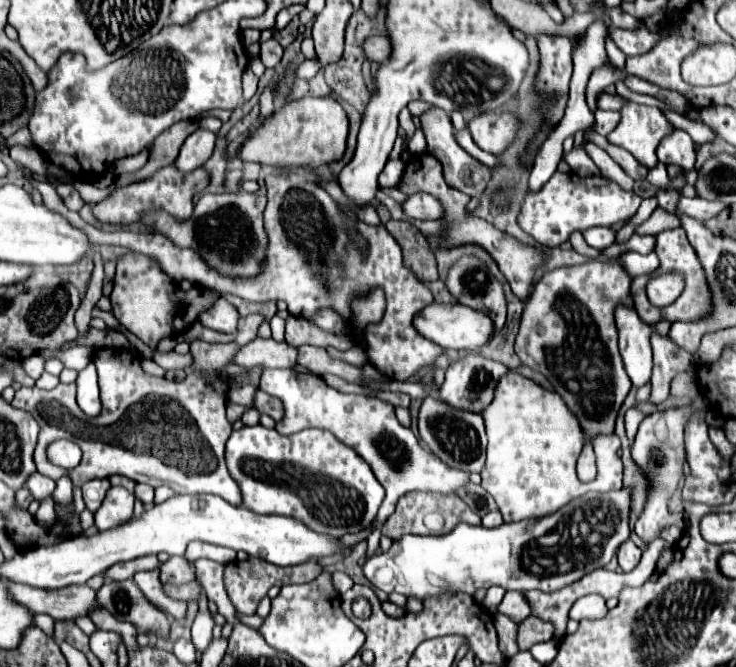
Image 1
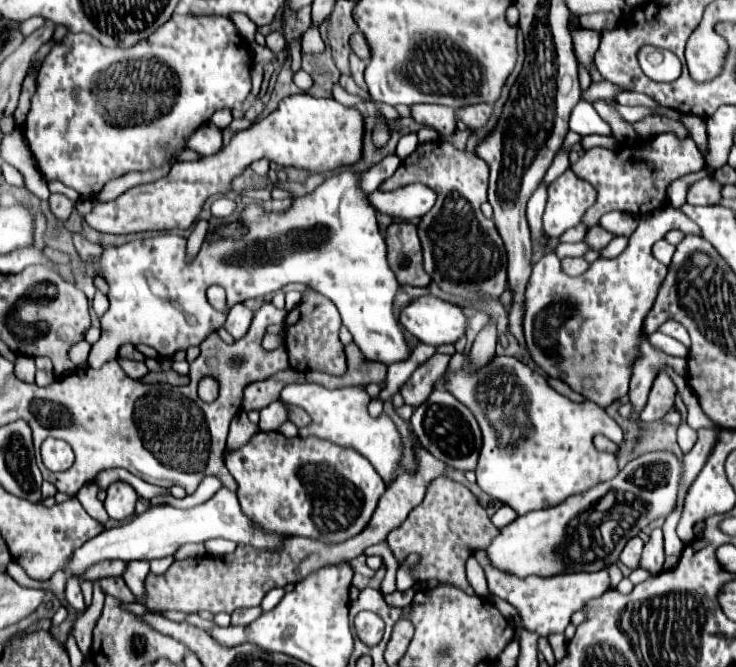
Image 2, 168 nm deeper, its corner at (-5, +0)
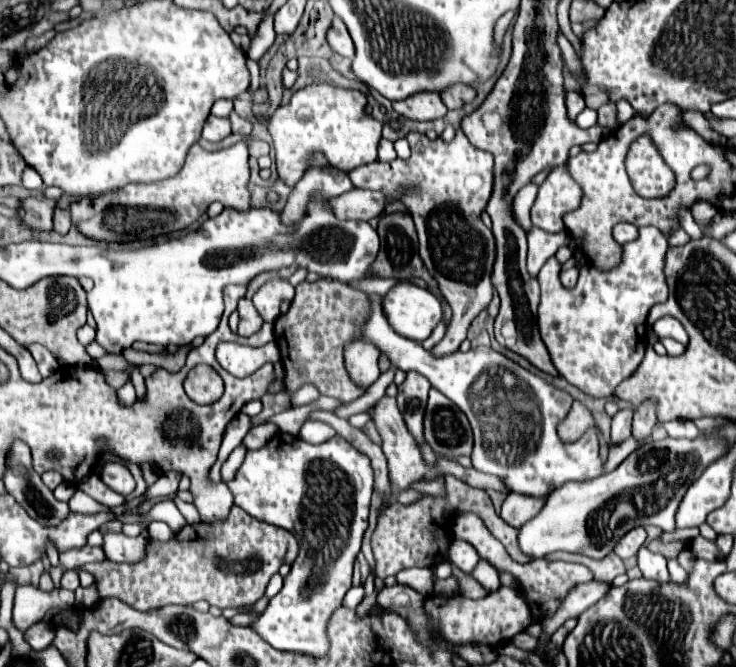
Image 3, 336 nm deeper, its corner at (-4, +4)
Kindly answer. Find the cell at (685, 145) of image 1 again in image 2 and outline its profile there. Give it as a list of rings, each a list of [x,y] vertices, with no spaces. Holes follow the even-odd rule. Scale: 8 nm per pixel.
[[[661,133],[653,139],[638,143],[623,143],[615,149],[589,149],[575,163],[573,171],[577,177],[589,181],[597,189],[595,207],[587,211],[583,223],[593,227],[599,217],[607,211],[619,209],[625,213],[645,215],[655,211],[666,203],[666,192],[673,179],[679,179],[687,173],[697,173],[703,169],[703,155],[699,153],[695,141],[691,137],[679,139],[675,133]]]

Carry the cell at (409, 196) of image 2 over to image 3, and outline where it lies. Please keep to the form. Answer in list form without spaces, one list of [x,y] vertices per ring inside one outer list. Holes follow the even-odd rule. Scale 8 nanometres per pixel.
[[[352,189],[344,195],[330,199],[330,209],[338,219],[356,219],[356,221],[370,221],[384,213],[384,205],[390,203],[386,195],[378,191],[364,191]]]

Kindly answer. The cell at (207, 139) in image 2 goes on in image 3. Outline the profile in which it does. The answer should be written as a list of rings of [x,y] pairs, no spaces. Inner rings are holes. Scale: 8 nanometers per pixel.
[[[210,115],[210,121],[206,121],[206,125],[204,125],[202,137],[206,141],[222,141],[224,137],[228,137],[232,133],[230,129],[232,129],[230,119],[220,119],[220,117]]]

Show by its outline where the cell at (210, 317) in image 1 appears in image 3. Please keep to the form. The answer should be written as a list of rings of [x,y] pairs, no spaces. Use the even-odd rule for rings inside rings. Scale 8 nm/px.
[[[240,299],[238,313],[240,313],[240,325],[238,325],[238,335],[240,337],[254,335],[262,327],[262,323],[264,323],[264,319],[258,315],[258,311],[252,305],[250,299]]]

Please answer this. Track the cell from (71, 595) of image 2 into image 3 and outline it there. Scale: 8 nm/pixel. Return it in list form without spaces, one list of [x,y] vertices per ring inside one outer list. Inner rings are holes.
[[[64,571],[60,585],[62,585],[64,589],[68,589],[68,591],[76,591],[76,589],[80,587],[80,581],[78,581],[78,573],[76,573],[76,571]]]

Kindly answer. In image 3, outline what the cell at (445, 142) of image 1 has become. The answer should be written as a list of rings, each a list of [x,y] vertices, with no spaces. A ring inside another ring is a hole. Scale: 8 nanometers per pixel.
[[[420,91],[402,101],[392,101],[394,111],[412,121],[432,121],[432,117],[444,117],[446,105],[436,91]]]

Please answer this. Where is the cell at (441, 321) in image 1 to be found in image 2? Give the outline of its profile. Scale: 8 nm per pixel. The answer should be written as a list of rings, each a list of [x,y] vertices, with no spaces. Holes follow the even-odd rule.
[[[433,295],[413,299],[401,311],[403,327],[421,343],[439,347],[457,343],[467,333],[467,317],[461,307]]]

